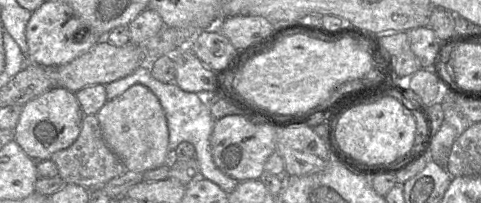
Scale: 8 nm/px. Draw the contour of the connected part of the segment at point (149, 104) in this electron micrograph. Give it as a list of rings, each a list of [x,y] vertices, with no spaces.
[[[131,86],[120,96],[107,101],[96,113],[96,117],[106,145],[127,171],[144,173],[171,161],[165,114],[158,98],[146,86]]]

